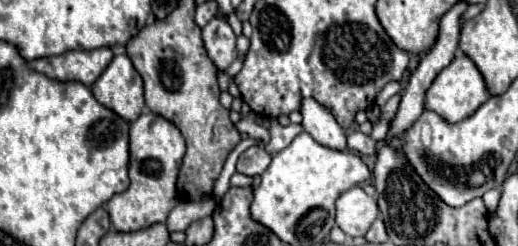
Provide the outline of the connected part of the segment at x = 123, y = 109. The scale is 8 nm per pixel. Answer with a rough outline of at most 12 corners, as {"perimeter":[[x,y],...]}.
{"perimeter":[[116,53],[92,85],[96,101],[126,121],[144,109],[142,79]]}

